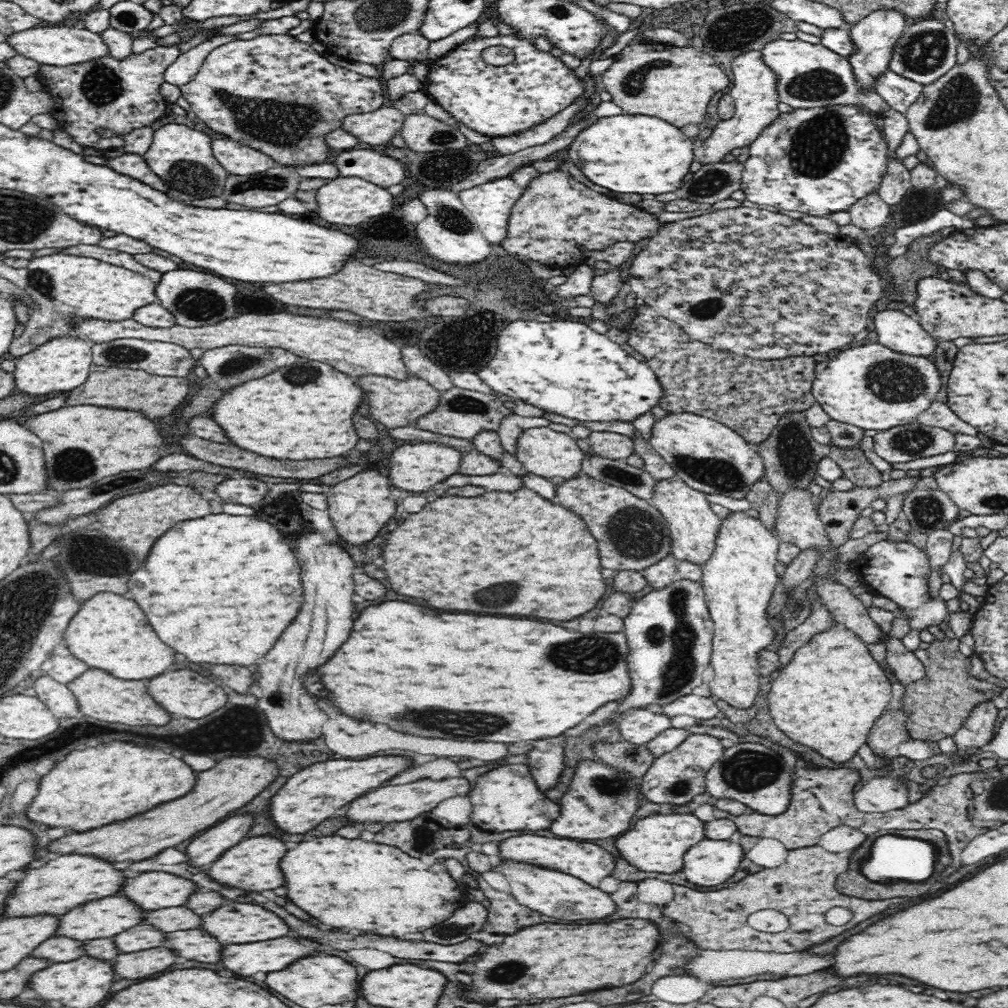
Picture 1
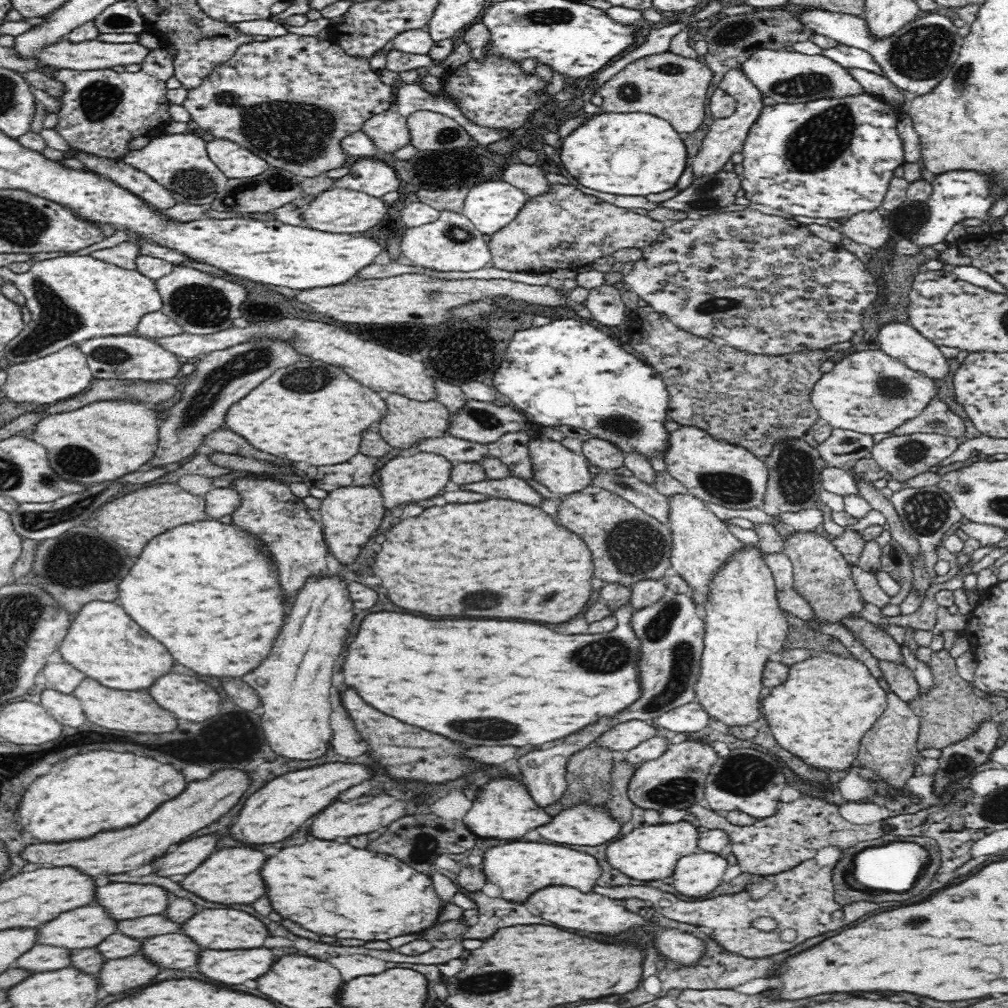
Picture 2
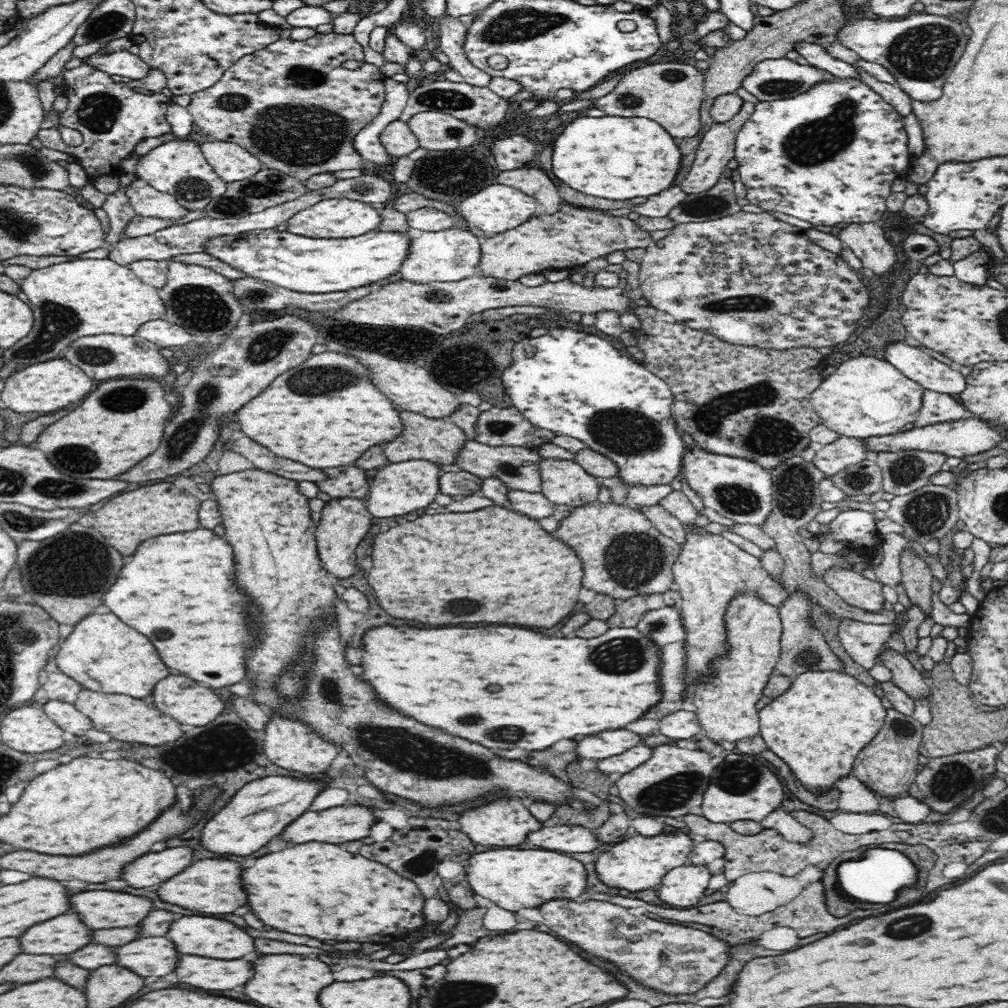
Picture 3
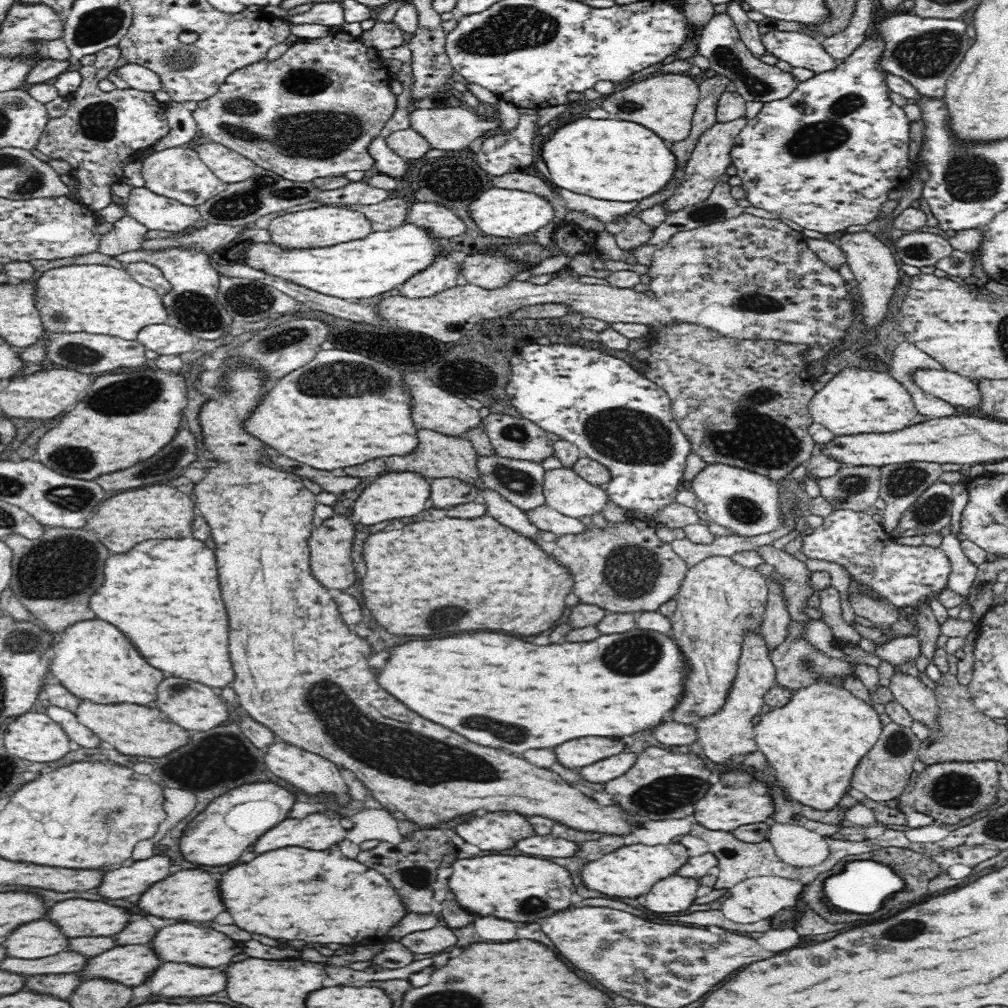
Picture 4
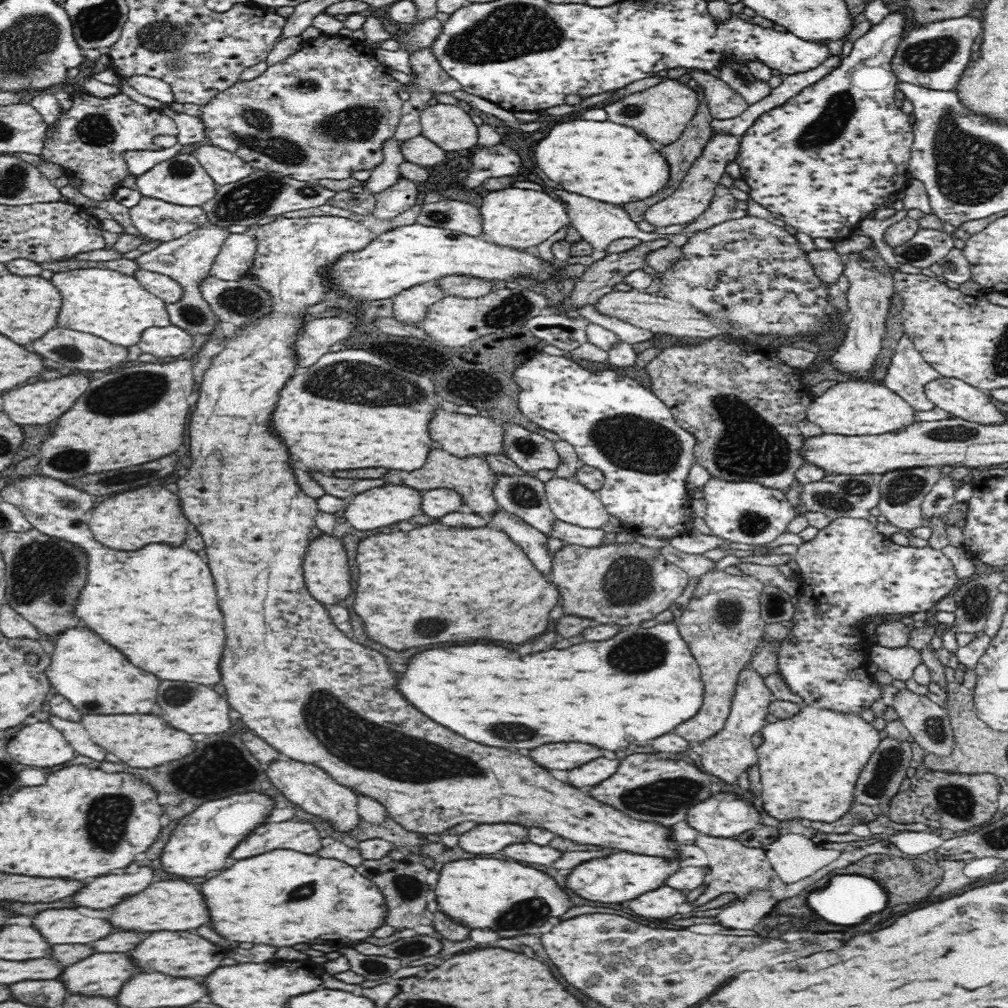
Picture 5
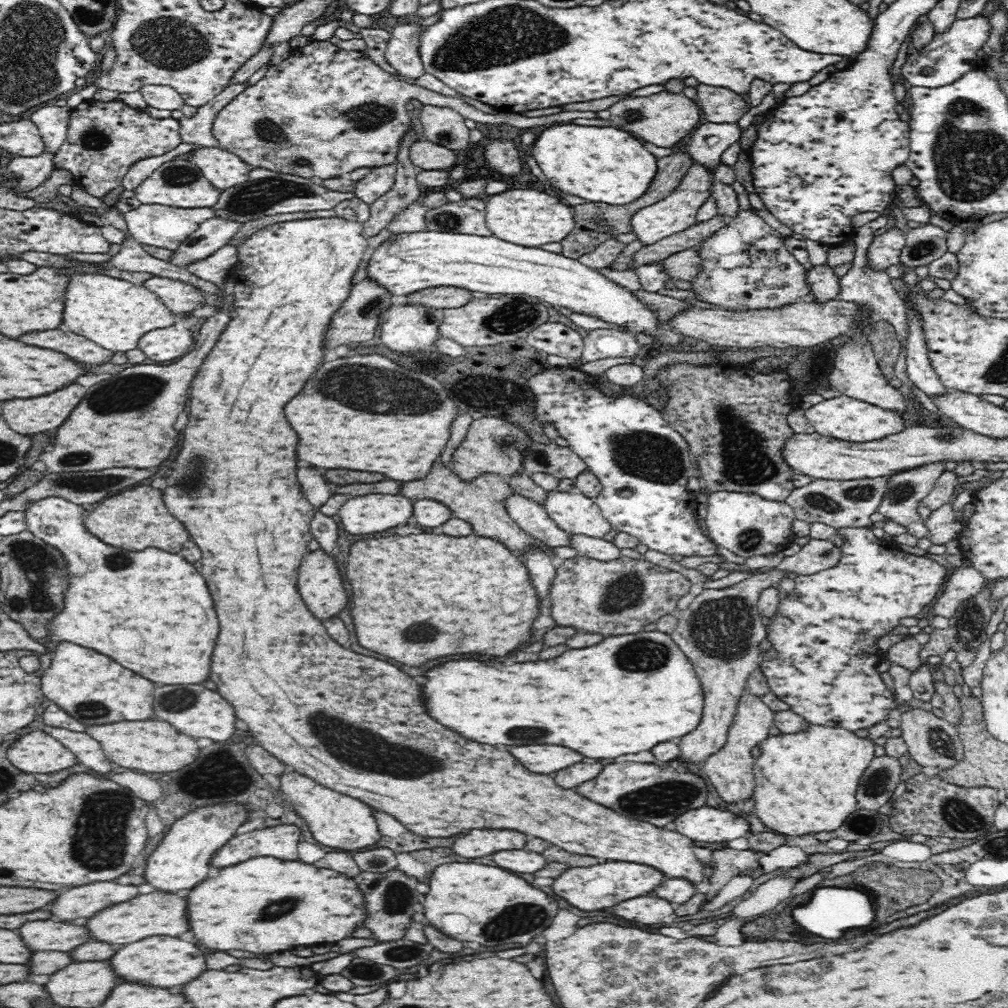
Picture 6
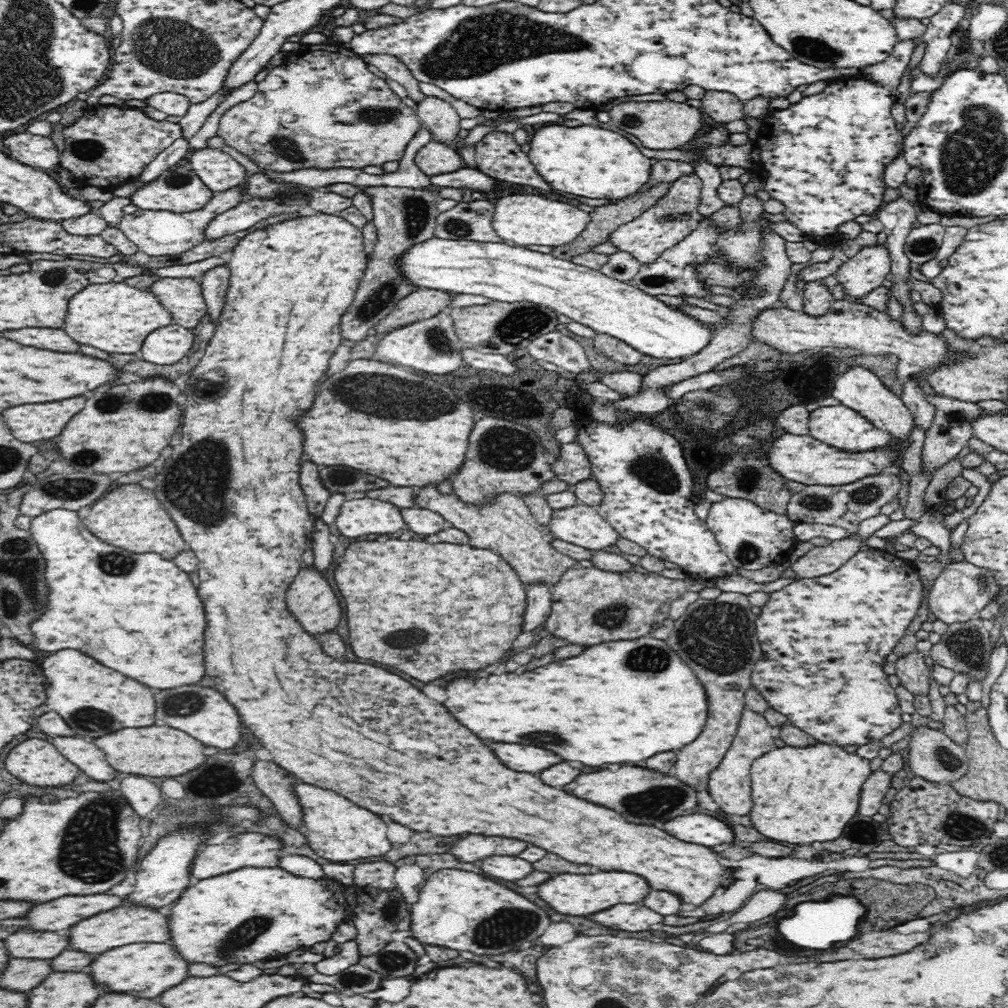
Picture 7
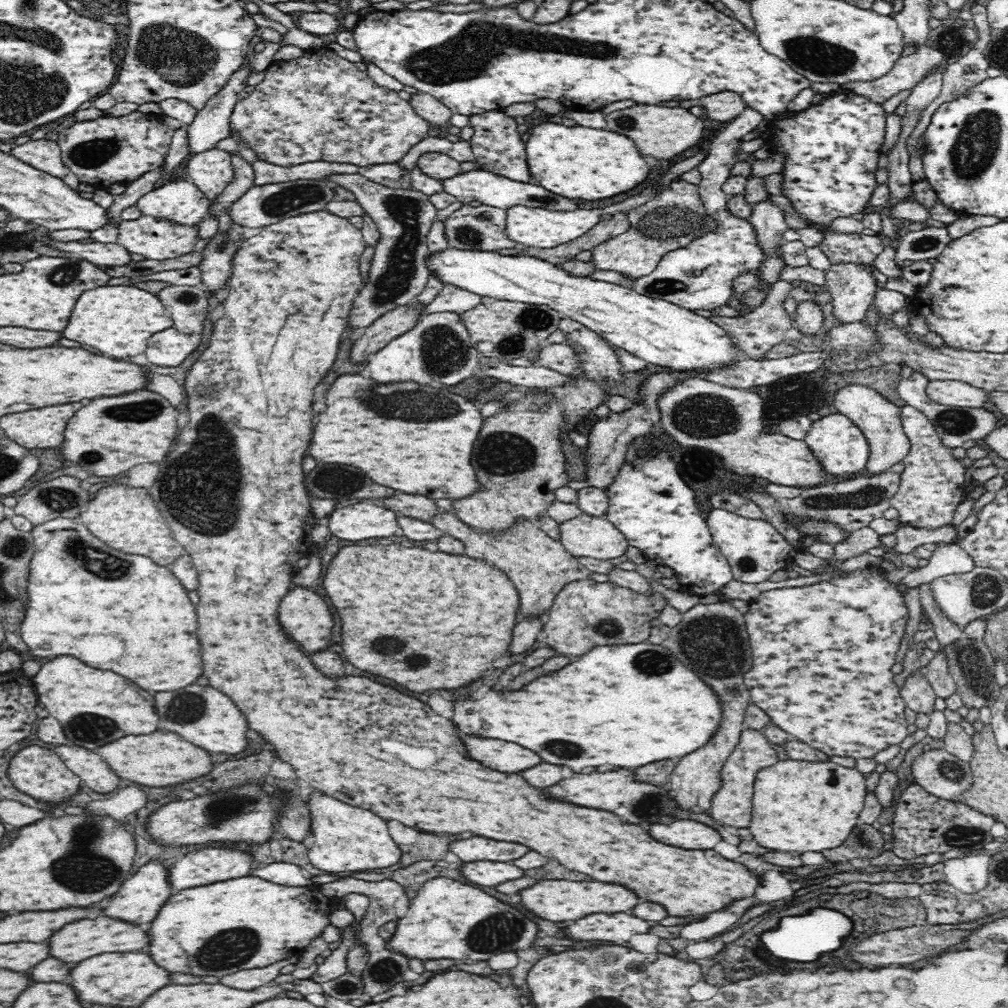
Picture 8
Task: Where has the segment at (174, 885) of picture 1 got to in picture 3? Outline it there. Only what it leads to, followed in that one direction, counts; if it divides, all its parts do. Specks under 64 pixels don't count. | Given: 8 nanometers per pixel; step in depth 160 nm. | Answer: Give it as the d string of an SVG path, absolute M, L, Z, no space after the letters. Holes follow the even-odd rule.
M92 890L84 894L74 894L70 902L72 906L69 908L72 908L72 912L76 912L80 920L94 931L104 930L104 928L137 926L153 910L153 902L148 896L136 896L129 892L114 892L113 890Z

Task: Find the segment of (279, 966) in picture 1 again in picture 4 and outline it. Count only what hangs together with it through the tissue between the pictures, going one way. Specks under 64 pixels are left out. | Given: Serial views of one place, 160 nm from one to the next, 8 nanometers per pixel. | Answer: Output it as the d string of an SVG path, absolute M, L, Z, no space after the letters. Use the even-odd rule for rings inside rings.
M168 962L160 963L146 984L158 998L194 998L222 992L226 978L222 970Z

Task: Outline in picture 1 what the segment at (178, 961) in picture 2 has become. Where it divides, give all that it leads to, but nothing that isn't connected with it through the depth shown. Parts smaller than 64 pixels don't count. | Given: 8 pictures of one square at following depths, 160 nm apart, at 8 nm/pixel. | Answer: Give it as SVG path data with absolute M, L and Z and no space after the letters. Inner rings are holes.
M201 928L166 933L162 945L186 960L196 960L196 962L214 964L220 960L222 954L222 946L216 942L216 938L212 938Z

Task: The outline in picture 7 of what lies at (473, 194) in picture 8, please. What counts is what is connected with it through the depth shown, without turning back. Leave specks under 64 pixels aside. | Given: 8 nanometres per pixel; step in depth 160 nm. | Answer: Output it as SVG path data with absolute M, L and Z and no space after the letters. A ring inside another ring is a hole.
M462 167L454 172L434 174L434 176L430 176L430 182L434 186L441 186L442 188L470 188L474 192L477 191L478 194L498 192L498 190L504 190L505 186L514 187L471 167Z

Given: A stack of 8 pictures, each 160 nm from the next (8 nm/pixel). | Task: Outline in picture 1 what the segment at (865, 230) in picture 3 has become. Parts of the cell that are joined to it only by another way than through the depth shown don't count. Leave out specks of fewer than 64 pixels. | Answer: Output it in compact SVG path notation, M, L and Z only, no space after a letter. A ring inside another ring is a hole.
M872 192L864 198L860 198L856 204L849 209L852 225L870 230L884 226L890 214L890 205L886 204L877 192Z

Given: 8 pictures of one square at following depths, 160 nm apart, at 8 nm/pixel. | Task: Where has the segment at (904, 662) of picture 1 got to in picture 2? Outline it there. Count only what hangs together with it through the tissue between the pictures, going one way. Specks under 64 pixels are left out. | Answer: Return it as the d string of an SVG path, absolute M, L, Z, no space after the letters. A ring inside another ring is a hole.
M879 660L879 668L883 672L884 679L900 700L909 703L919 694L920 689L912 671L904 662L888 662Z

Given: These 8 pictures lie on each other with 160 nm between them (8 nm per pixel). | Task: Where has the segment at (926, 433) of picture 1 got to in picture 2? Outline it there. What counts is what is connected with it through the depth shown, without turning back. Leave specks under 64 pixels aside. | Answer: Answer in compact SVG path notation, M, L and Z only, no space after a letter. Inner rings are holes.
M934 432L930 434L892 435L876 443L872 448L871 456L882 470L892 475L894 480L904 483L918 474L928 472L932 466L940 465L940 462L948 458L959 447L960 443L961 441L957 436L949 437Z

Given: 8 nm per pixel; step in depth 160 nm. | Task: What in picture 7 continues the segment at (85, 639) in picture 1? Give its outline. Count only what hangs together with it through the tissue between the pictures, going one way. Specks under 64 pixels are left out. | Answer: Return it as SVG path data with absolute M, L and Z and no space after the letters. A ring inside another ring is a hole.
M60 650L52 656L48 656L41 664L41 669L46 681L46 706L64 718L76 736L82 736L88 742L92 742L92 738L100 738L100 736L116 732L120 728L144 728L144 726L154 724L155 692L132 678L126 678L124 674L120 674L116 670L110 670L110 668L98 664L96 660L92 660L90 656L86 656L78 650Z

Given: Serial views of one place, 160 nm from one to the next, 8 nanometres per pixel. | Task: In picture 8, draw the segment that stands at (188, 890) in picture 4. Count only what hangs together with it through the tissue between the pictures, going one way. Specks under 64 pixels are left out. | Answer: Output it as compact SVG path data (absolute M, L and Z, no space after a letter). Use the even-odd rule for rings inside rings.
M100 914L96 919L80 919L64 925L49 938L50 952L62 962L79 963L87 958L102 954L104 952L134 952L146 950L149 946L147 931L142 932L139 926L124 922L117 918Z

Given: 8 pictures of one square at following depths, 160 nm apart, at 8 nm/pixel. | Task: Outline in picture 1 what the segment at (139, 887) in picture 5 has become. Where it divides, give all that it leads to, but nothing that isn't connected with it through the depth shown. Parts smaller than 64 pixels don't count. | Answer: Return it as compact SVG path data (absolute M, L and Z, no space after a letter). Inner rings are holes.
M236 816L206 830L200 838L192 840L186 848L190 866L204 866L222 856L228 848L236 846L244 836L246 828L252 826L252 816Z

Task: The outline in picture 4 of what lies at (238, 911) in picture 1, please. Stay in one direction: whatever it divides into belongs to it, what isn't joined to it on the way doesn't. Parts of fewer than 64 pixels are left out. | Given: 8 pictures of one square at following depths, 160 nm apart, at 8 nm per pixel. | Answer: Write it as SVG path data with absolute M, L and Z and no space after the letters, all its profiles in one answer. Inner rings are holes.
M178 922L157 930L149 946L157 954L161 962L184 962L194 966L226 966L232 962L232 958L240 952L244 952L242 944L236 940L230 940L222 932L216 932L212 928L200 928L192 922Z

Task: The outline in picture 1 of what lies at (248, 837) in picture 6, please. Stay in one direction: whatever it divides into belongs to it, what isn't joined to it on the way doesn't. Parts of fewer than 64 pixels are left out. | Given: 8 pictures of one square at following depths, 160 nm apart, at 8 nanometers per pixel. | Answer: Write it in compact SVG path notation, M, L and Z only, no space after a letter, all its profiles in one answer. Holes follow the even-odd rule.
M446 778L446 780L420 780L420 782L412 782L412 784L400 784L400 786L384 786L384 788L376 788L360 798L356 798L352 804L348 804L348 810L344 814L344 818L348 818L350 822L402 822L412 820L424 812L431 811L437 804L446 798L453 796L468 795L472 790L466 778Z

